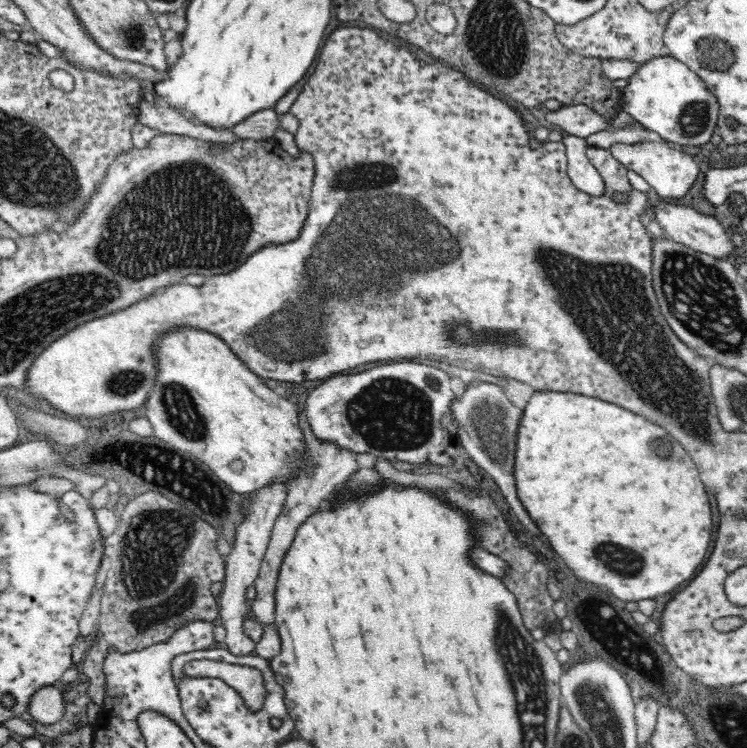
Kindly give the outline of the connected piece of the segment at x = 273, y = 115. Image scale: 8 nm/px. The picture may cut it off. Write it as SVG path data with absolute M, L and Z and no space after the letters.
M270 109L256 112L242 124L238 124L230 130L241 139L268 140L275 138L274 134L280 128L280 113L275 109Z

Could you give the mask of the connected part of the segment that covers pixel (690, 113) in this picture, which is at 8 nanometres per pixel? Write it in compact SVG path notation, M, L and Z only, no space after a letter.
M671 55L656 57L640 65L638 70L626 80L628 84L619 91L620 107L636 119L640 126L648 131L656 132L668 144L701 146L706 144L714 134L714 127L717 126L719 117L719 102L703 80L684 62L676 60Z

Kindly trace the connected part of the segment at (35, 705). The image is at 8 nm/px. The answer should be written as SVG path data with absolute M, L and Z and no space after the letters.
M57 684L40 688L36 696L32 698L28 712L42 724L52 724L58 721L64 712L62 693L63 688Z

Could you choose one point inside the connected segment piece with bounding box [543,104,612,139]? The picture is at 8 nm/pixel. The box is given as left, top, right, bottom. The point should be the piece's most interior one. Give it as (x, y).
(578, 120)

